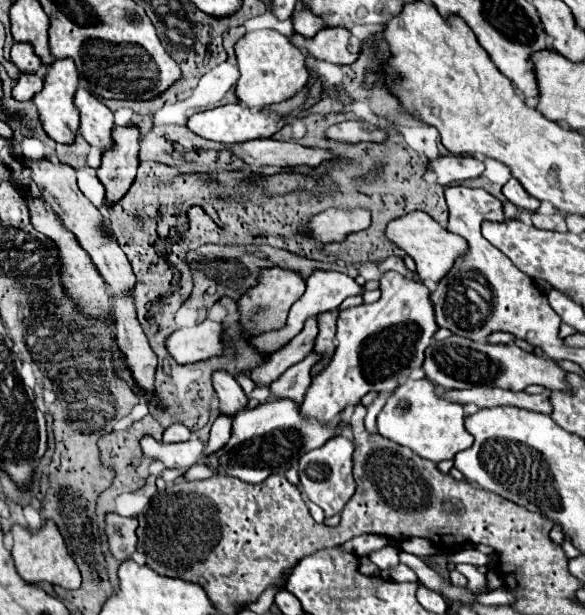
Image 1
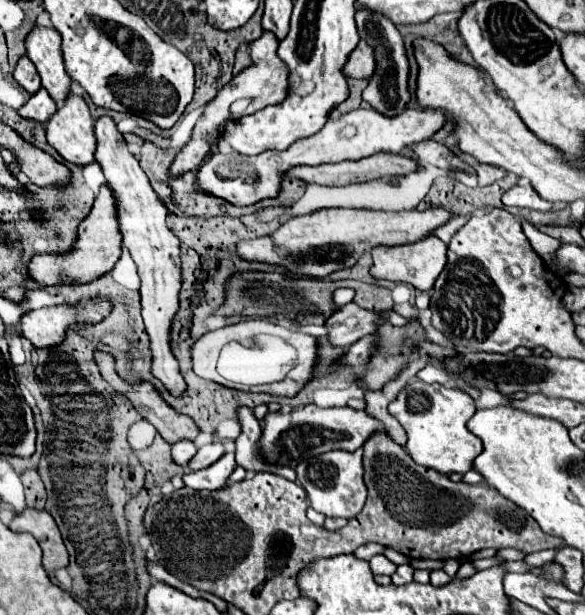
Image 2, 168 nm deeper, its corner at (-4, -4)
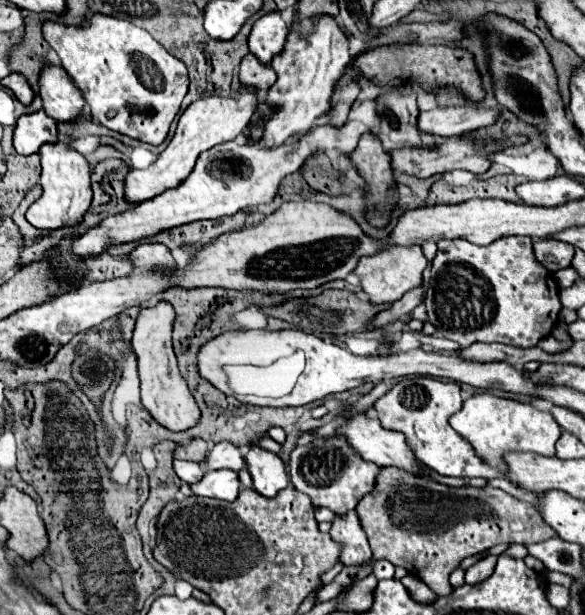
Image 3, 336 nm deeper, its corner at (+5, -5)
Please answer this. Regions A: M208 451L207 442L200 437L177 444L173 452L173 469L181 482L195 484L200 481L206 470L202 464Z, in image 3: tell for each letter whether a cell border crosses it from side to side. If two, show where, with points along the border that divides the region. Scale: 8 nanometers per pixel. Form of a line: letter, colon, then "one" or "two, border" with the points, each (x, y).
A: two, border (173, 458), (194, 460), (201, 465)

